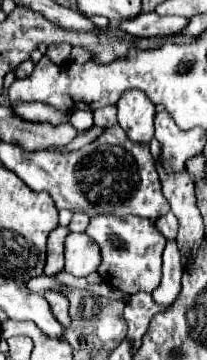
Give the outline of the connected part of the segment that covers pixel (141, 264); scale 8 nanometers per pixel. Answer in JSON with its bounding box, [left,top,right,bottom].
[86,215,166,295]

